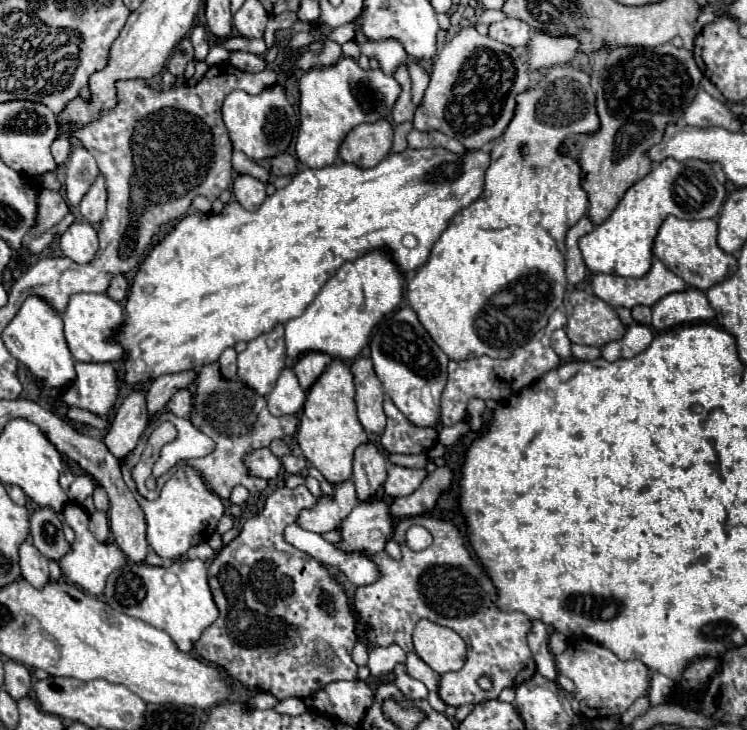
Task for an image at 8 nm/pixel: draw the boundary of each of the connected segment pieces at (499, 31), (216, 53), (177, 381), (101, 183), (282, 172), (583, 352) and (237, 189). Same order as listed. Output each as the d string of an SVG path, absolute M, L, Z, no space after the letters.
M505 18L505 20L489 26L489 36L507 46L523 48L523 46L527 46L527 42L531 38L531 28L527 24L521 24L521 20Z
M217 44L217 46L213 46L213 48L209 50L205 62L207 62L209 66L215 66L215 64L221 64L221 62L227 62L229 56L231 56L231 50L227 50L225 46Z
M185 370L185 372L177 372L177 374L165 374L159 376L157 380L153 380L147 388L147 408L151 414L161 412L169 398L181 390L181 388L189 388L189 384L197 378L195 370Z
M97 176L97 180L93 182L93 186L89 188L89 192L81 200L81 206L79 206L81 208L81 216L89 224L101 222L101 218L105 216L105 202L107 202L105 180L101 180L101 176Z
M281 154L281 156L275 156L271 160L271 166L273 166L271 172L275 176L287 176L287 174L295 174L297 160L293 156L289 156L289 154Z
M573 344L571 352L577 360L595 360L601 354L601 350L597 346L579 346L579 344Z
M241 174L233 181L232 193L245 210L257 210L267 198L265 184L261 180L253 176L241 176Z

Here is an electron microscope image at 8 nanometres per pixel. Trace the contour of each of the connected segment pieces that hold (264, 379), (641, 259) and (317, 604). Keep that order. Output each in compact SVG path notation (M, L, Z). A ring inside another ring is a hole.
M277 326L273 332L251 340L247 350L237 356L237 366L239 382L261 396L267 396L285 368L283 326Z
M673 158L663 160L651 168L651 172L631 186L613 214L595 230L579 240L589 274L617 274L617 276L645 276L653 262L653 240L663 220L673 214L677 218L715 218L725 200L725 186L715 178L709 164L699 160L677 162ZM711 174L711 178L709 178Z
M305 486L277 488L265 500L263 510L243 524L241 534L231 544L227 544L209 566L209 586L219 608L219 618L203 632L201 640L195 644L197 652L213 664L223 664L227 672L233 678L239 678L247 688L271 692L279 700L291 696L309 696L315 688L321 688L335 680L357 680L357 664L351 658L353 646L357 642L355 616L351 612L351 602L345 586L335 580L319 560L293 548L283 538L285 528L289 524L297 524L299 514L313 508L315 504L317 498ZM233 648L239 650L239 656L227 658L227 650L231 652Z

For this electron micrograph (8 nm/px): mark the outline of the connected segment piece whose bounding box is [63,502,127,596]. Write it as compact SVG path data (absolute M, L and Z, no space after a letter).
M69 502L65 508L63 508L63 520L67 526L73 528L75 532L75 542L71 544L73 546L73 552L69 556L63 556L63 574L75 584L79 586L83 592L87 592L89 596L99 596L103 594L103 588L105 588L105 580L107 576L125 566L125 554L117 548L117 544L103 544L99 542L93 532L89 530L89 514L85 512L85 508L81 504L75 504L75 502Z

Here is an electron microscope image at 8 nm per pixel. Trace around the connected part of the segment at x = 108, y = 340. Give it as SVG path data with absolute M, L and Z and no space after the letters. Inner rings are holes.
M107 294L71 296L67 312L63 314L63 324L69 350L77 362L119 362L125 356L125 348L115 340L115 334L123 326L123 306Z

